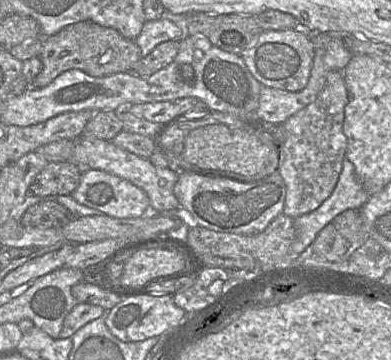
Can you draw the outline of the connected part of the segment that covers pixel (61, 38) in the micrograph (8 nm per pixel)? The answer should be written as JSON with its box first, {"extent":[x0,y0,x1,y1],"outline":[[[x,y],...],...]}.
{"extent":[32,21,142,88],"outline":[[[79,21],[68,25],[58,33],[43,38],[42,45],[40,59],[43,68],[32,81],[33,88],[48,86],[69,69],[79,69],[93,77],[126,72],[142,58],[140,47],[134,40],[125,38],[112,27],[105,27],[92,21]]]}

